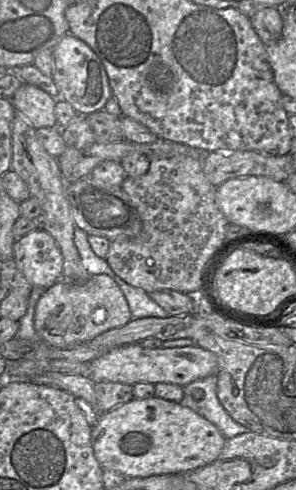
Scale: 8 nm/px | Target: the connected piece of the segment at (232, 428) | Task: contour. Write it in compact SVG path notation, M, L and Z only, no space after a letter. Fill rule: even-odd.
M215 374L195 380L195 382L183 386L184 397L180 402L182 405L213 423L226 439L249 431L245 426L236 422L220 403L216 392L217 376ZM196 388L204 391L202 399L195 400L191 396L192 391Z

